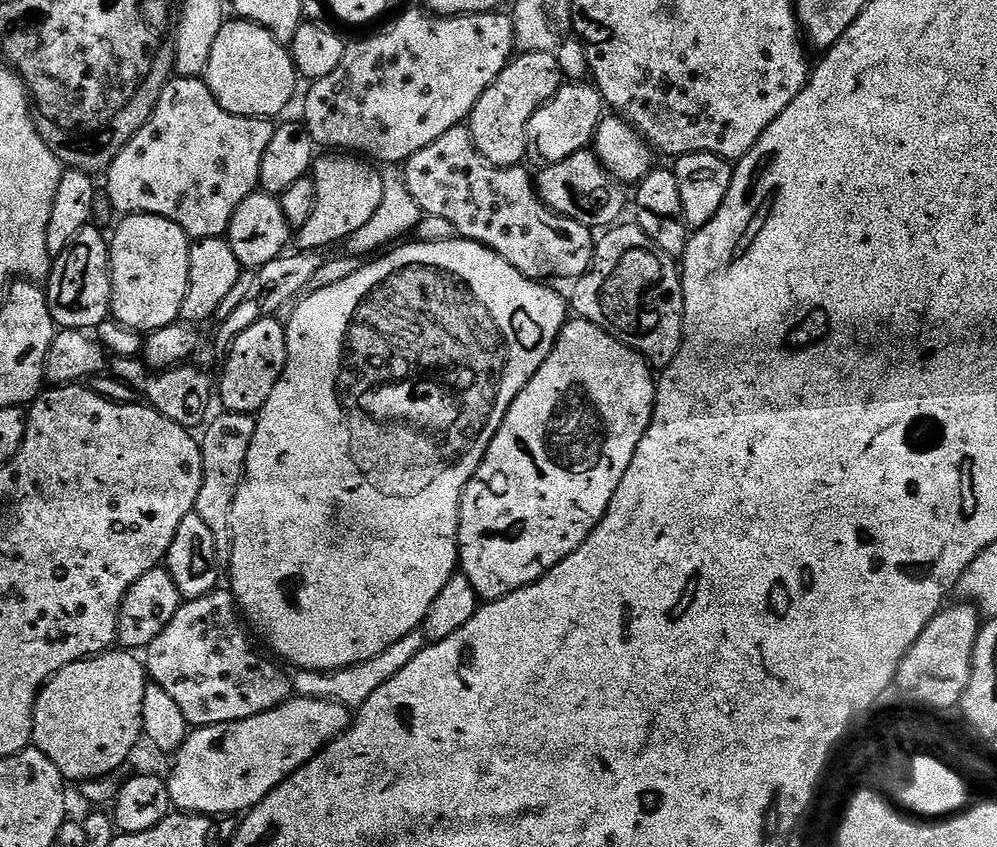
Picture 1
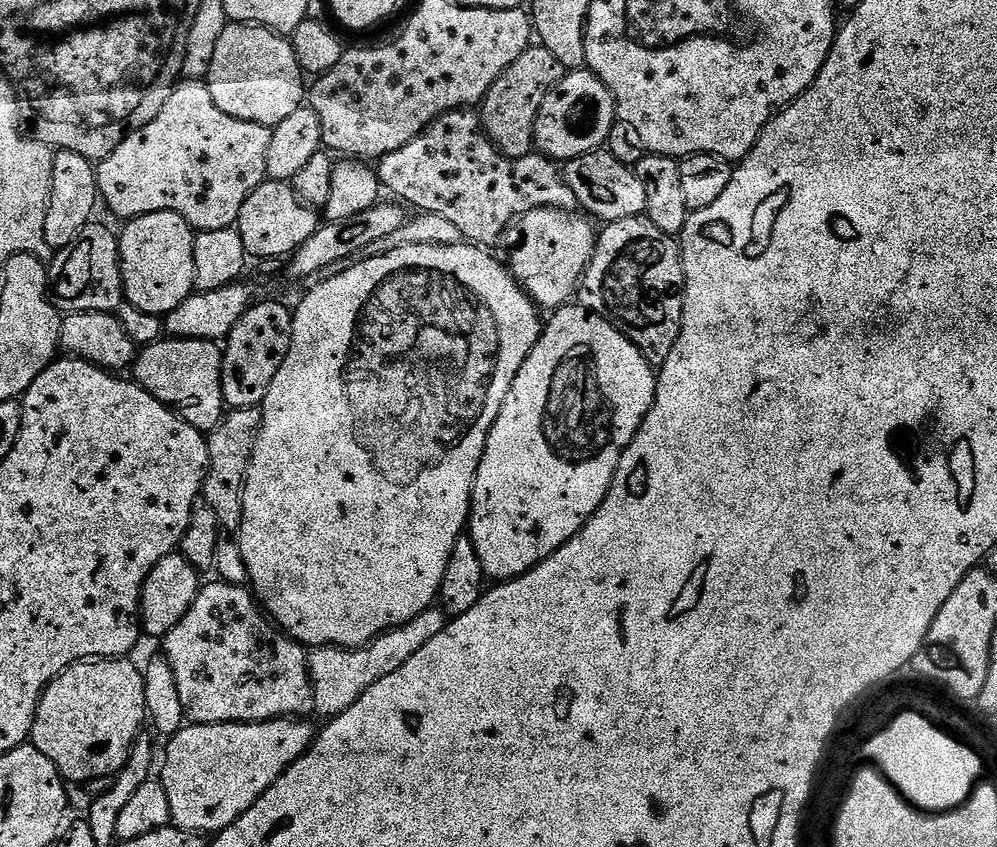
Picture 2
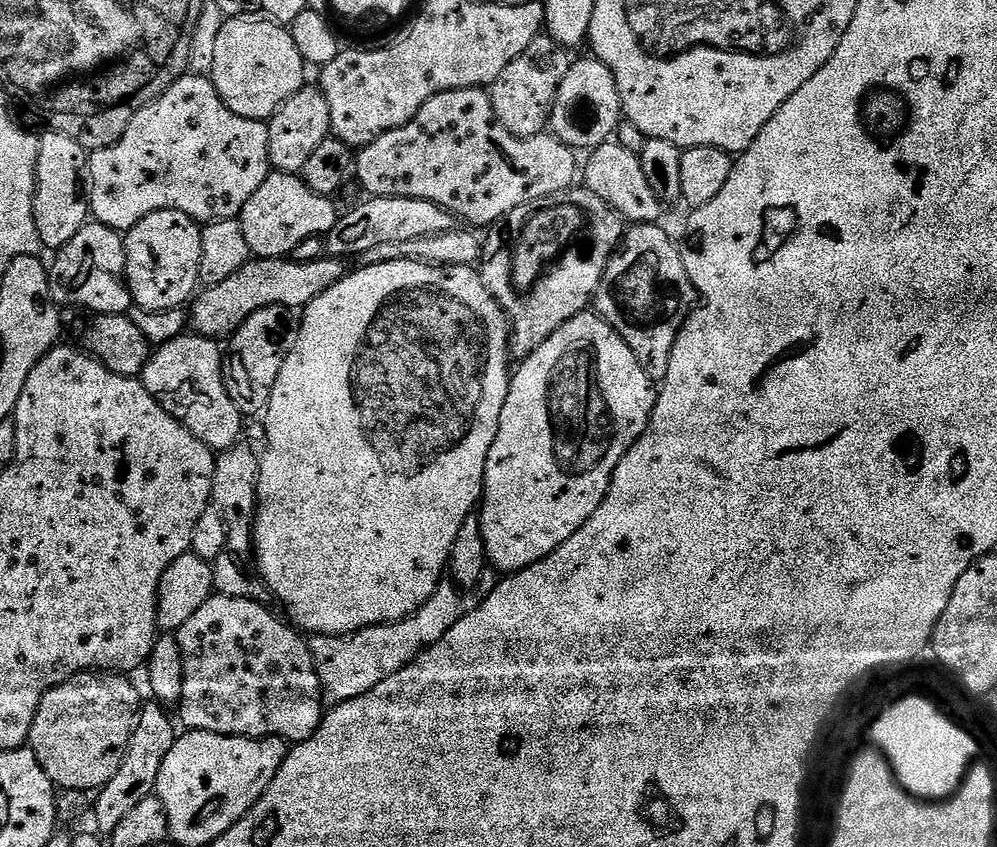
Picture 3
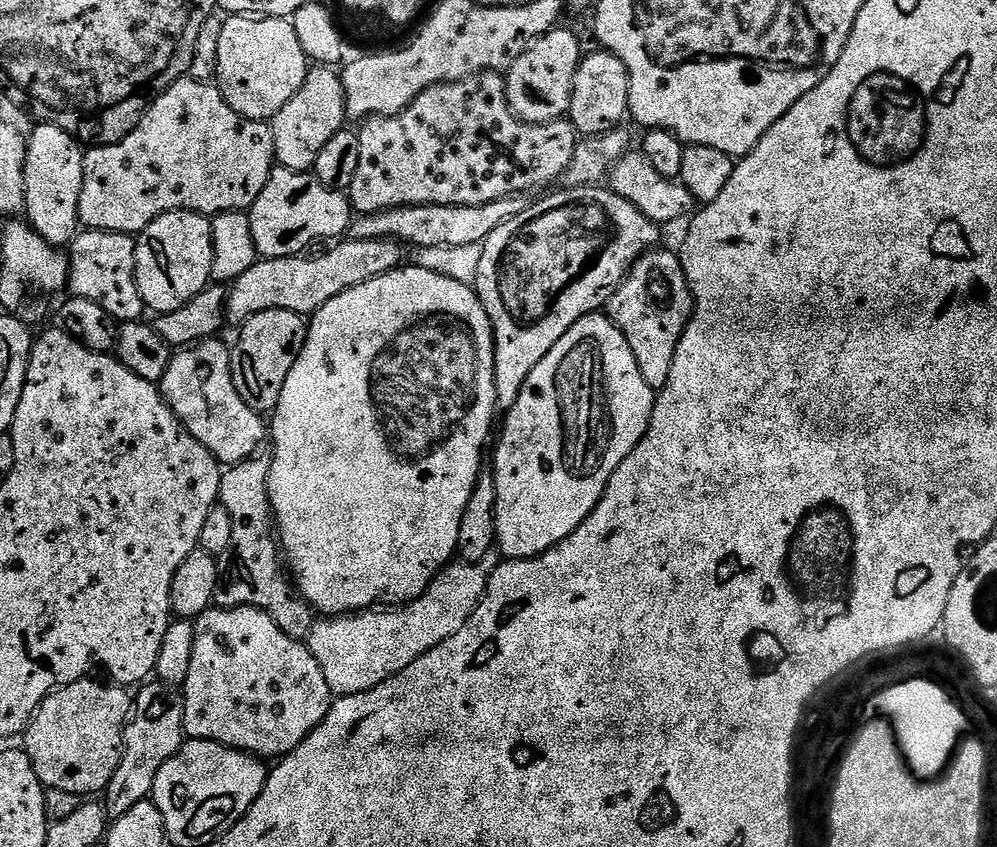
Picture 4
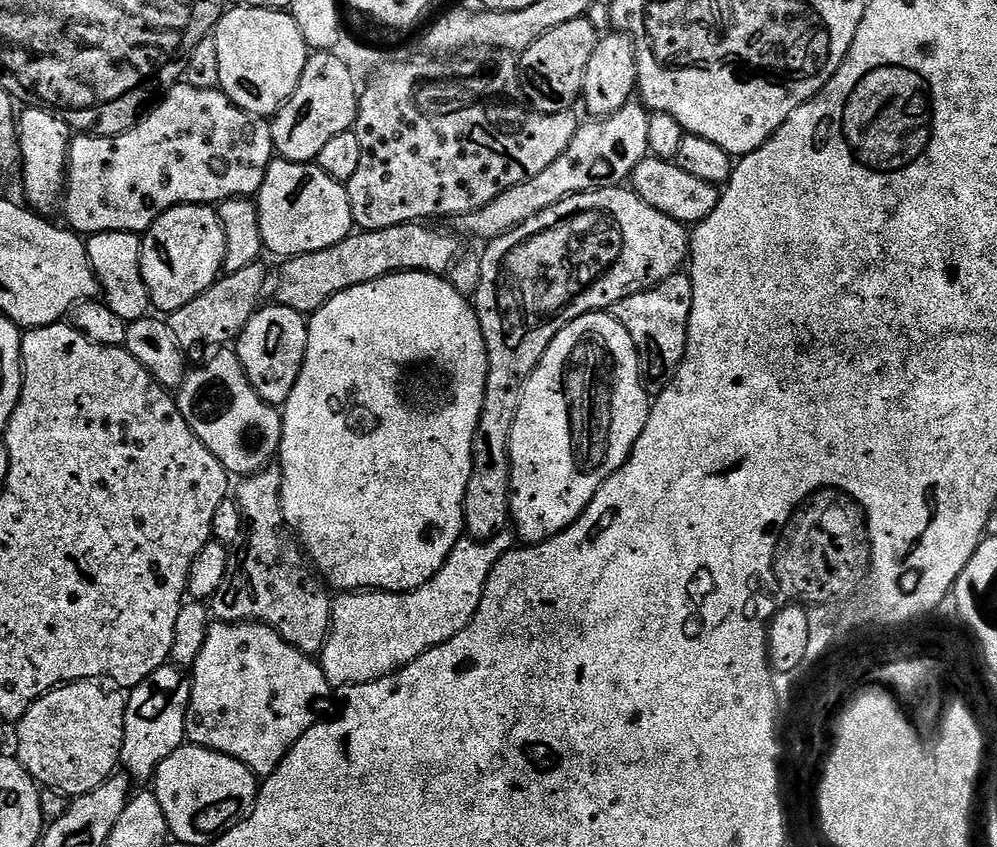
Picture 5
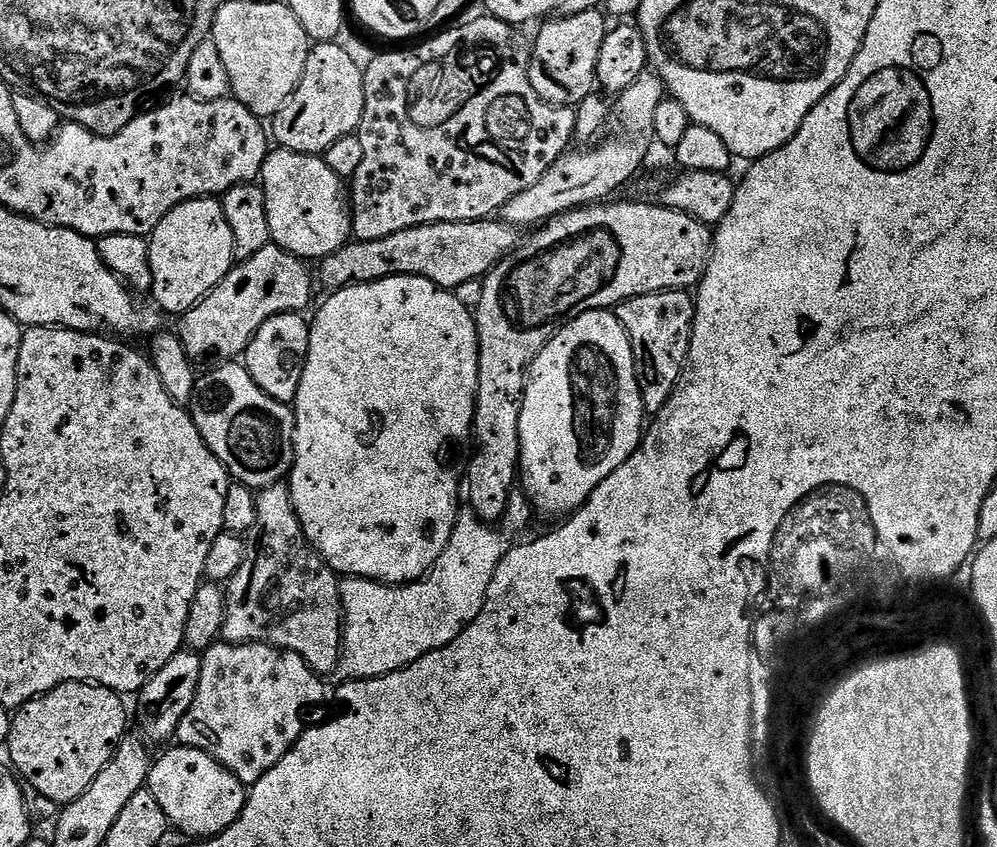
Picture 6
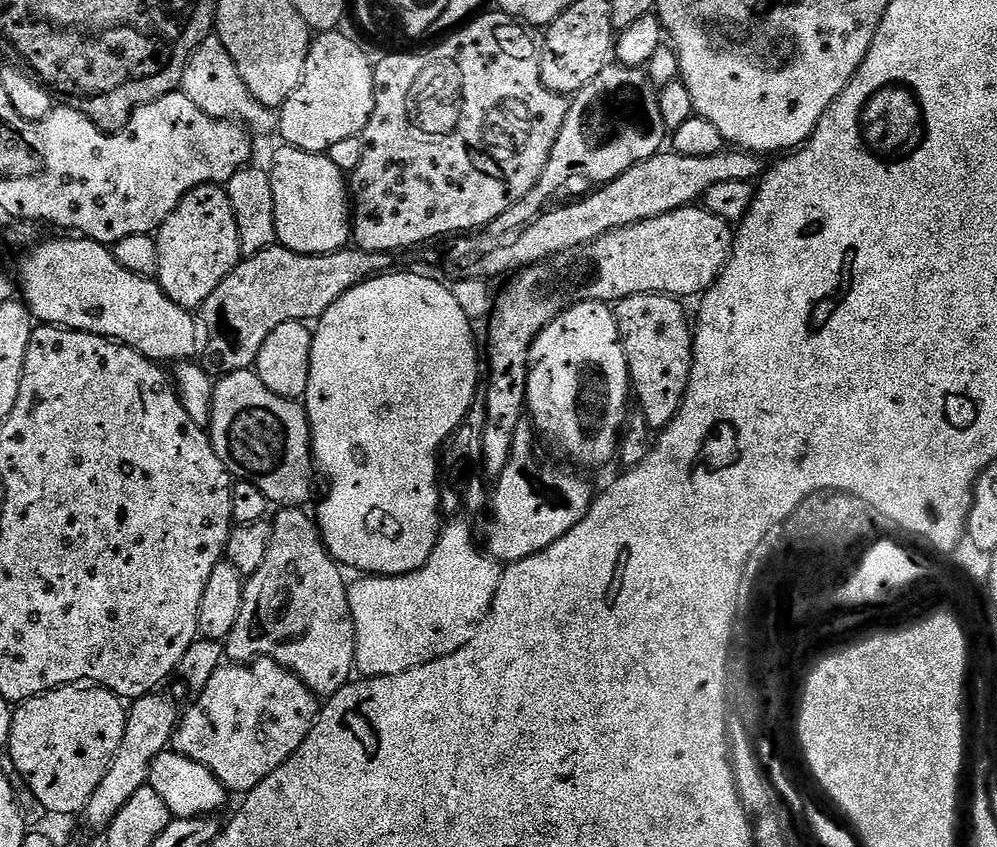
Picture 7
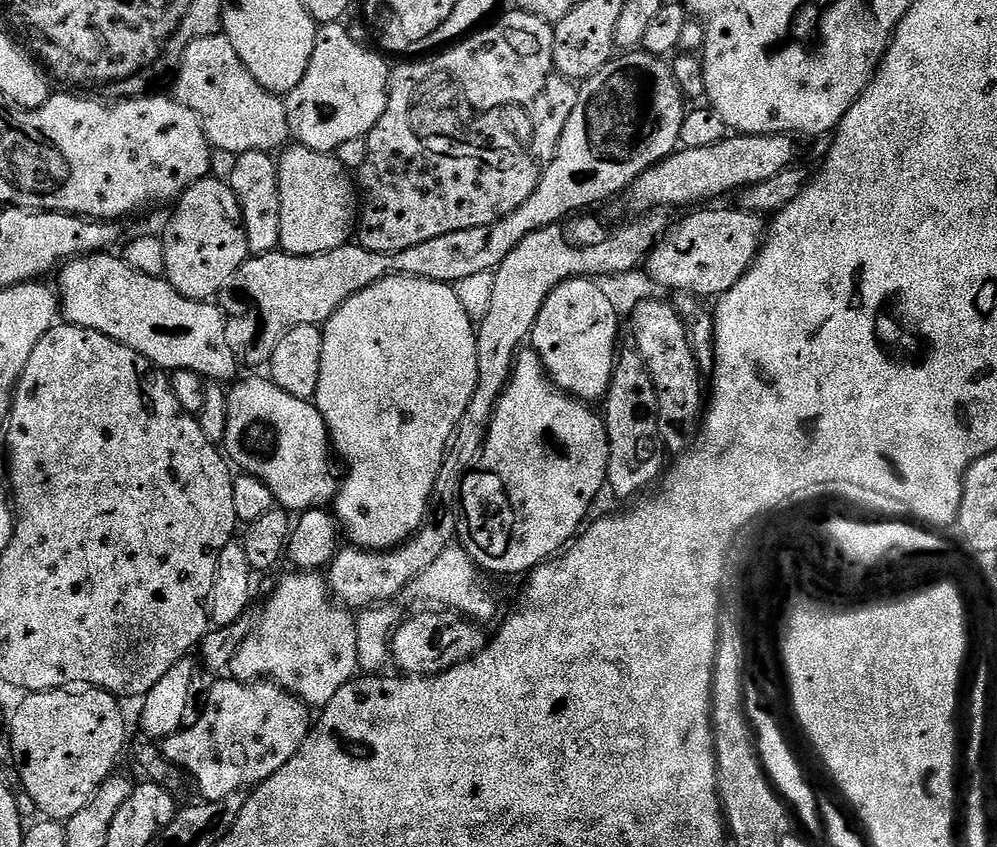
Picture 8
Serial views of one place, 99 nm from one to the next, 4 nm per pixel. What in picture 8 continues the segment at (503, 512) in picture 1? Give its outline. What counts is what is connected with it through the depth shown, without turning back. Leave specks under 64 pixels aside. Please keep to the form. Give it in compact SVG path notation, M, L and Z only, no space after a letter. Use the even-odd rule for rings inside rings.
M577 278L562 282L544 300L542 310L532 327L531 347L540 355L544 371L556 387L561 388L569 396L585 402L600 402L608 395L608 387L612 381L612 371L616 368L618 347L616 335L620 332L621 317L599 289L597 281L592 278Z

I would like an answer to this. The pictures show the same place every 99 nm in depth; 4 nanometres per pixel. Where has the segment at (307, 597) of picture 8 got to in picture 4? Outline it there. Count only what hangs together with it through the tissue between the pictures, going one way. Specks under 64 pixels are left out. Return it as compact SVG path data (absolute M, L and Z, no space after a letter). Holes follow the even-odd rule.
M267 451L255 452L242 462L225 467L220 473L219 507L230 514L233 524L232 541L228 547L232 556L233 572L225 571L220 577L216 588L215 603L222 608L241 608L249 604L251 608L260 608L286 634L295 640L307 641L314 609L304 600L303 596L294 591L293 581L286 571L282 559L282 549L274 531L272 503L268 493L268 479L272 469L272 458Z

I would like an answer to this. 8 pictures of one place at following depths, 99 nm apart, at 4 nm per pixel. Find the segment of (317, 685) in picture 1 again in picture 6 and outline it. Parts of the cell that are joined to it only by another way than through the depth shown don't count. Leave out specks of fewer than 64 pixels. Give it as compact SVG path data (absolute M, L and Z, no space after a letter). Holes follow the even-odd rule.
M464 506L457 511L456 525L450 534L450 542L442 554L438 554L438 562L421 580L413 584L393 586L380 584L377 580L358 580L344 578L340 580L340 606L342 609L342 639L340 642L340 660L336 663L335 675L341 681L373 680L391 672L402 670L418 658L430 654L434 650L446 647L478 614L484 611L486 590L490 590L490 578L494 578L494 570L498 570L498 562L508 552L509 537L503 531L495 532L493 525L485 524L470 507Z

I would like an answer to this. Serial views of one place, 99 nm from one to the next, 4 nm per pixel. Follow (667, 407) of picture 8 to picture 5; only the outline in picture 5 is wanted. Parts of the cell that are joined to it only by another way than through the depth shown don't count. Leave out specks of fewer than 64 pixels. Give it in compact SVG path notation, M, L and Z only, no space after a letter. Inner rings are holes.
M677 274L666 278L658 286L648 288L625 300L619 300L611 308L616 321L634 338L634 346L640 359L640 380L649 394L658 394L674 378L688 345L688 323L692 309L692 278Z

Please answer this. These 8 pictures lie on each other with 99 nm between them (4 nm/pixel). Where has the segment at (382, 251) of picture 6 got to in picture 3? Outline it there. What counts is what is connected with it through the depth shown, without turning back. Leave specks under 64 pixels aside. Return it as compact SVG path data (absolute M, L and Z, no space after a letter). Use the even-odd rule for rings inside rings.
M277 258L275 260L249 259L226 282L218 282L205 287L191 301L190 328L195 335L205 336L217 342L227 341L258 310L270 306L303 310L310 301L318 298L330 286L337 284L345 275L345 261L340 258L323 258L324 260L304 260L299 264L296 258Z

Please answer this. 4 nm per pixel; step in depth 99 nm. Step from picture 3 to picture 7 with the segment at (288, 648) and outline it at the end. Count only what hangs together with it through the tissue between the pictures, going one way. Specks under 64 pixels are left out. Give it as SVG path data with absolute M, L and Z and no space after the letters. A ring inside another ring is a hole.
M257 658L251 662L228 662L216 669L206 686L195 697L188 713L181 715L178 727L172 733L171 747L186 758L206 766L222 782L229 793L246 794L258 786L282 762L290 759L306 742L312 724L318 715L318 698L300 679L278 662Z

